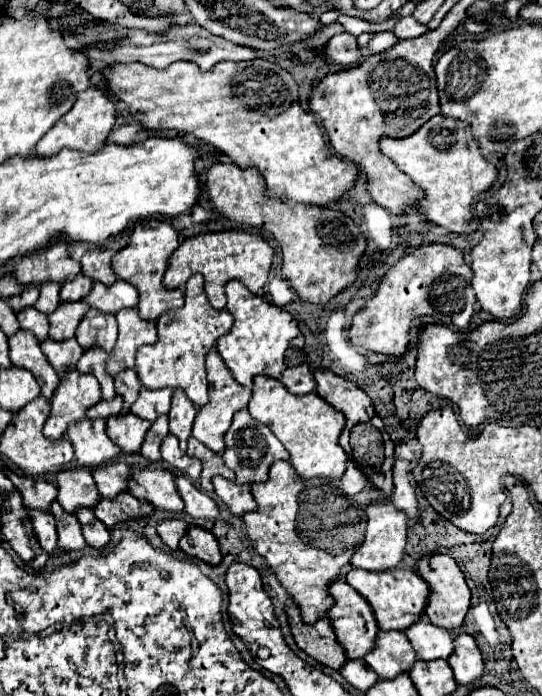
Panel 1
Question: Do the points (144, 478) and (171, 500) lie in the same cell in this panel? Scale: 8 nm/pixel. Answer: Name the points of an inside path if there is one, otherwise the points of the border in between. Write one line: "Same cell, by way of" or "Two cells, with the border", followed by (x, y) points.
Same cell, by way of (155, 495)

